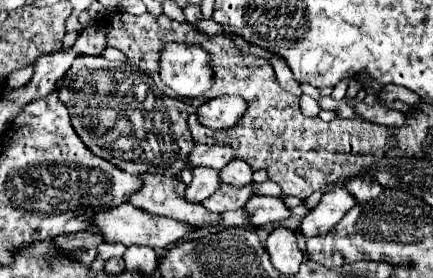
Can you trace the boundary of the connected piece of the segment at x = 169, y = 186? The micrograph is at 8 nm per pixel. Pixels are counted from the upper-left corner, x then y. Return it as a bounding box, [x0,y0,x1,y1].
[128,173,218,227]

